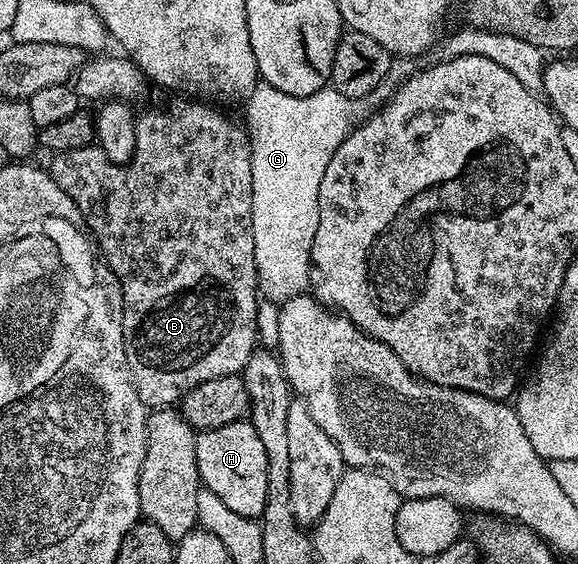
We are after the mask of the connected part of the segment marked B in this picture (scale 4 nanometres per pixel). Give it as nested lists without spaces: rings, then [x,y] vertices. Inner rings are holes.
[[[178,98],[167,112],[146,112],[143,116],[139,115],[135,126],[135,154],[129,164],[113,164],[105,157],[104,150],[97,146],[59,152],[51,159],[54,161],[48,164],[49,174],[56,186],[60,186],[60,190],[64,190],[64,194],[68,194],[68,198],[78,204],[85,227],[101,259],[113,270],[122,284],[122,325],[130,377],[134,380],[136,394],[140,394],[140,398],[150,410],[177,405],[193,388],[212,378],[239,375],[260,344],[257,328],[260,293],[256,258],[253,256],[250,138],[241,123],[233,124],[224,113],[217,110],[222,111],[206,102]]]

